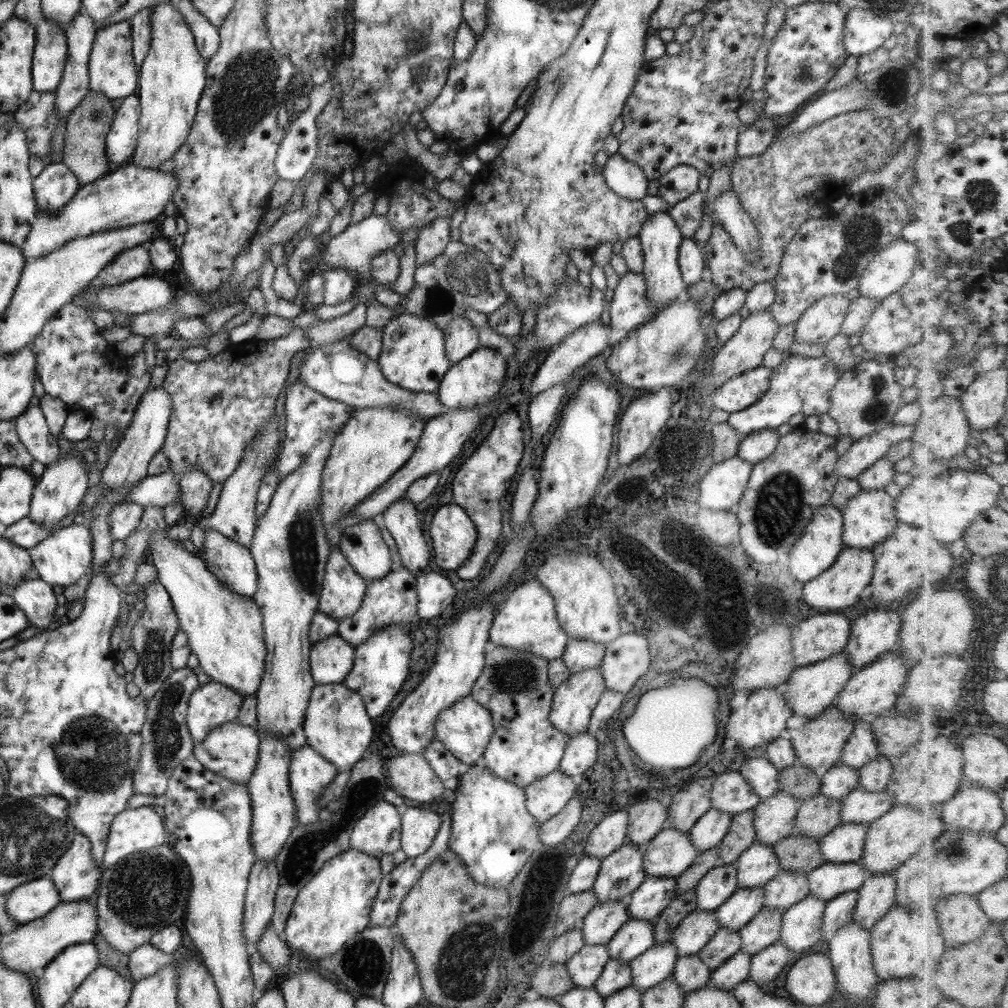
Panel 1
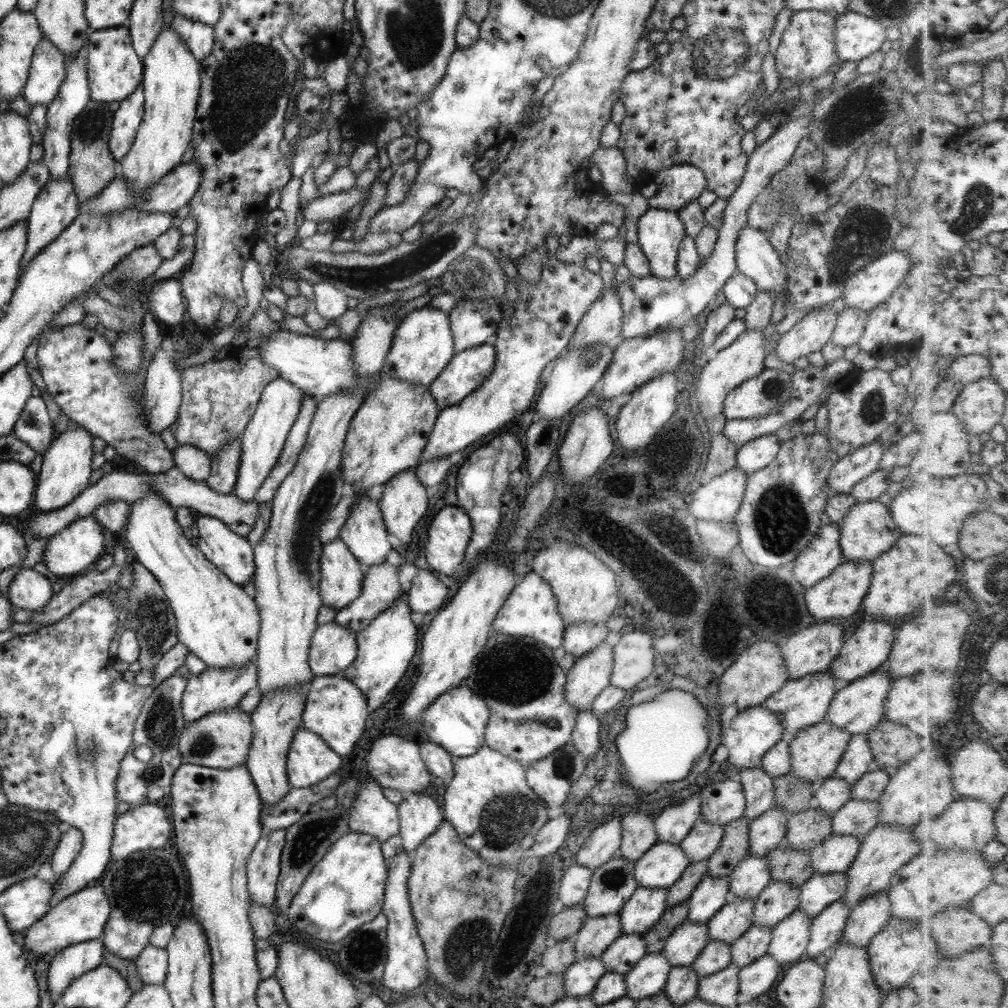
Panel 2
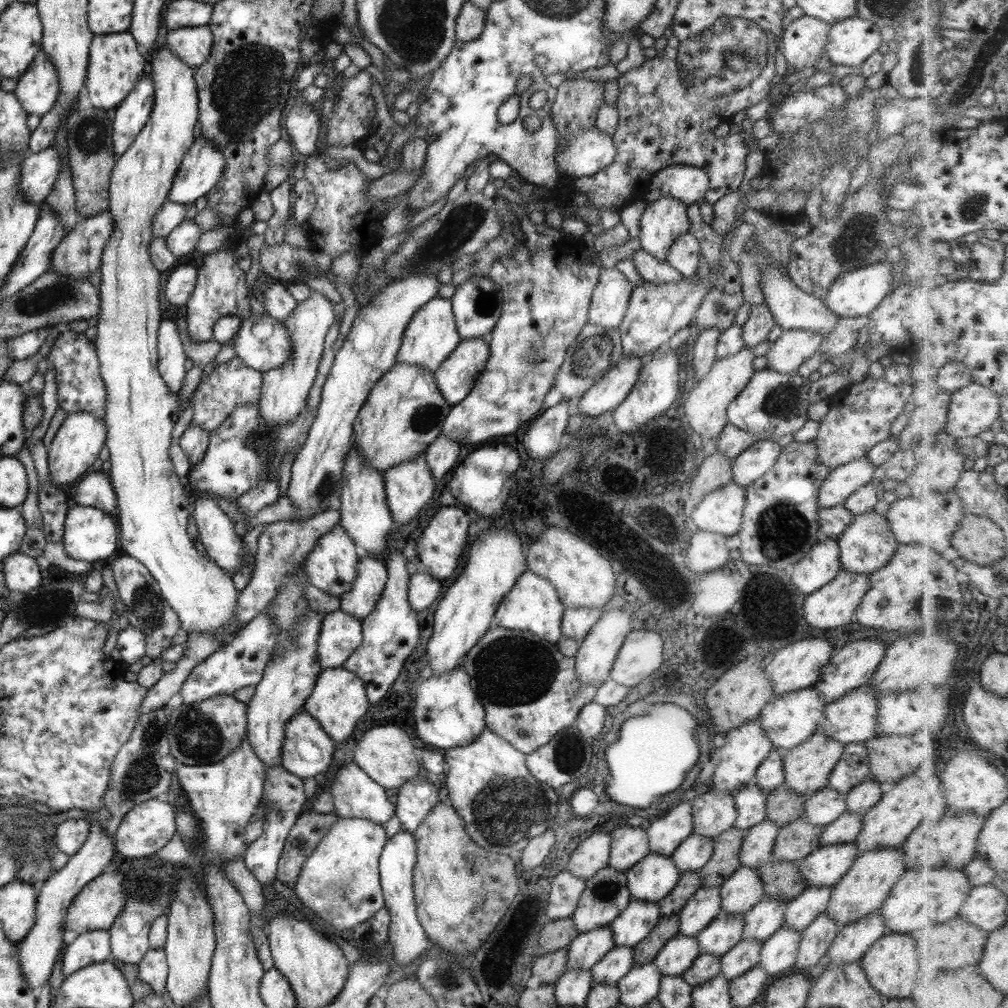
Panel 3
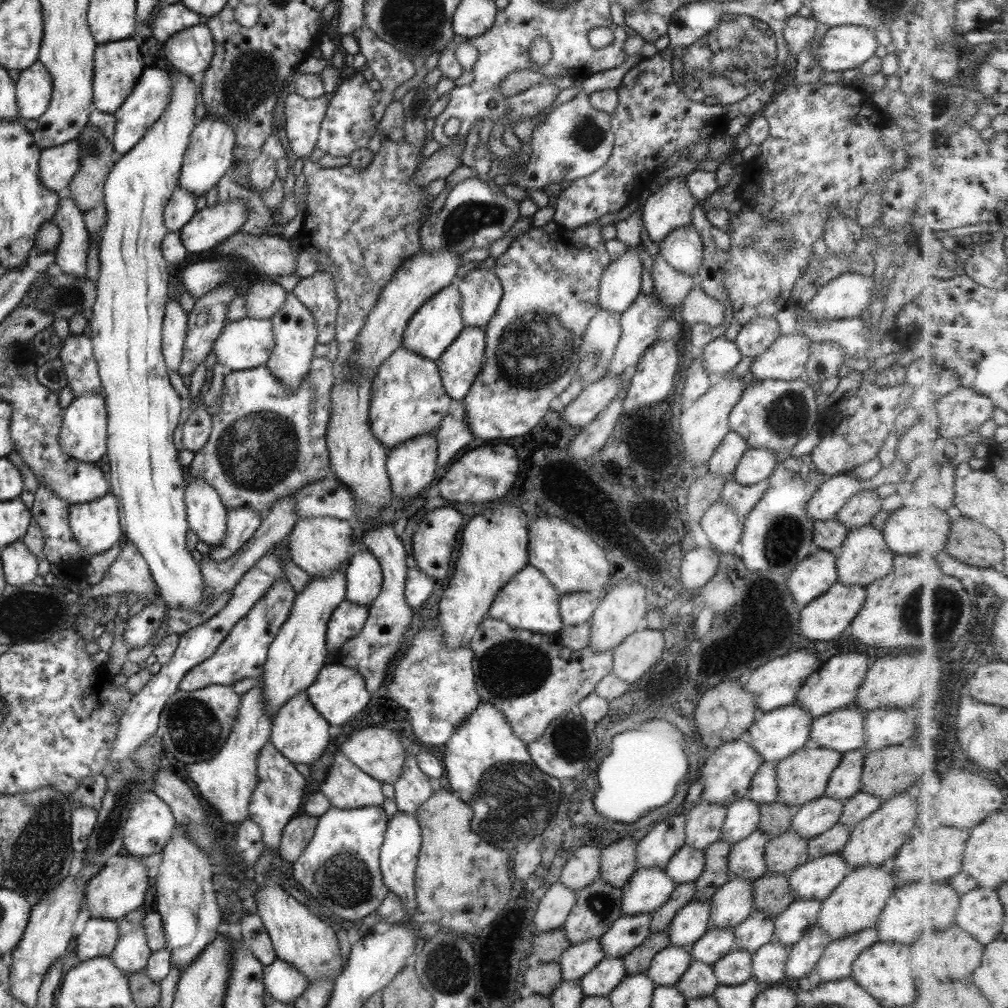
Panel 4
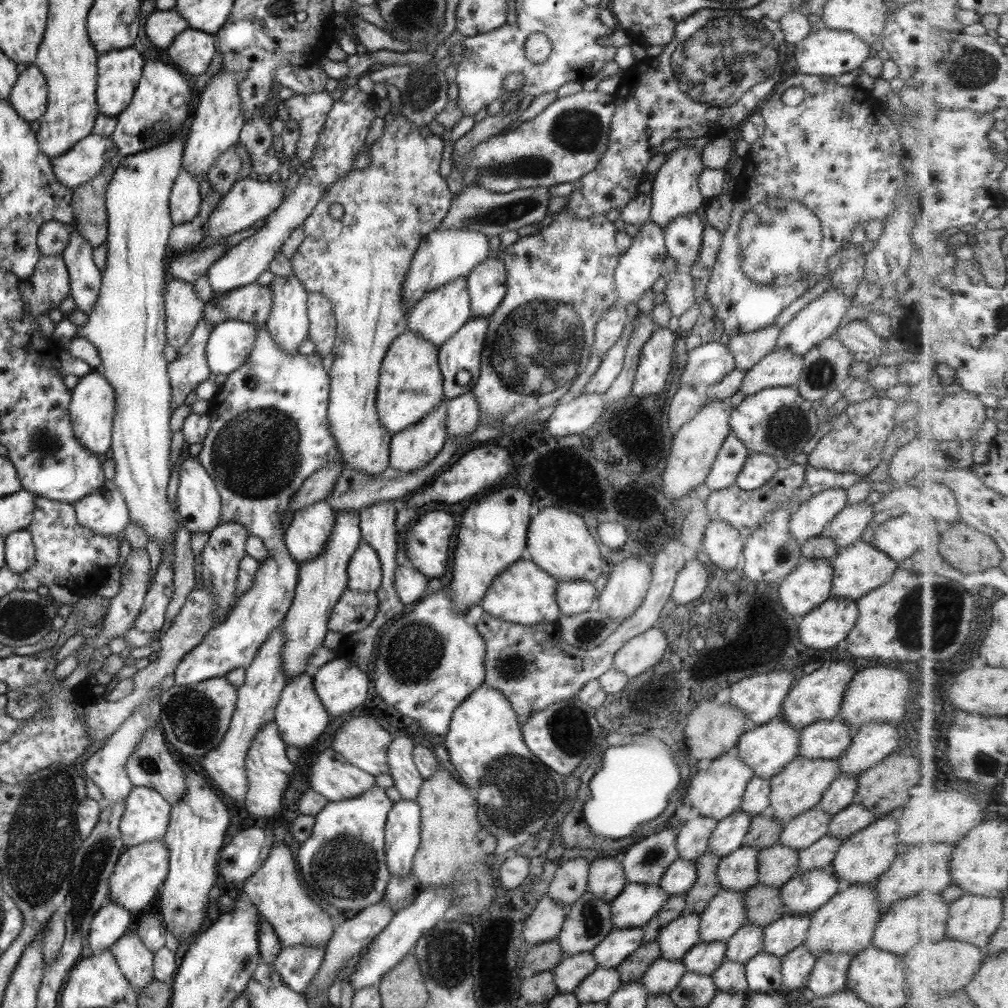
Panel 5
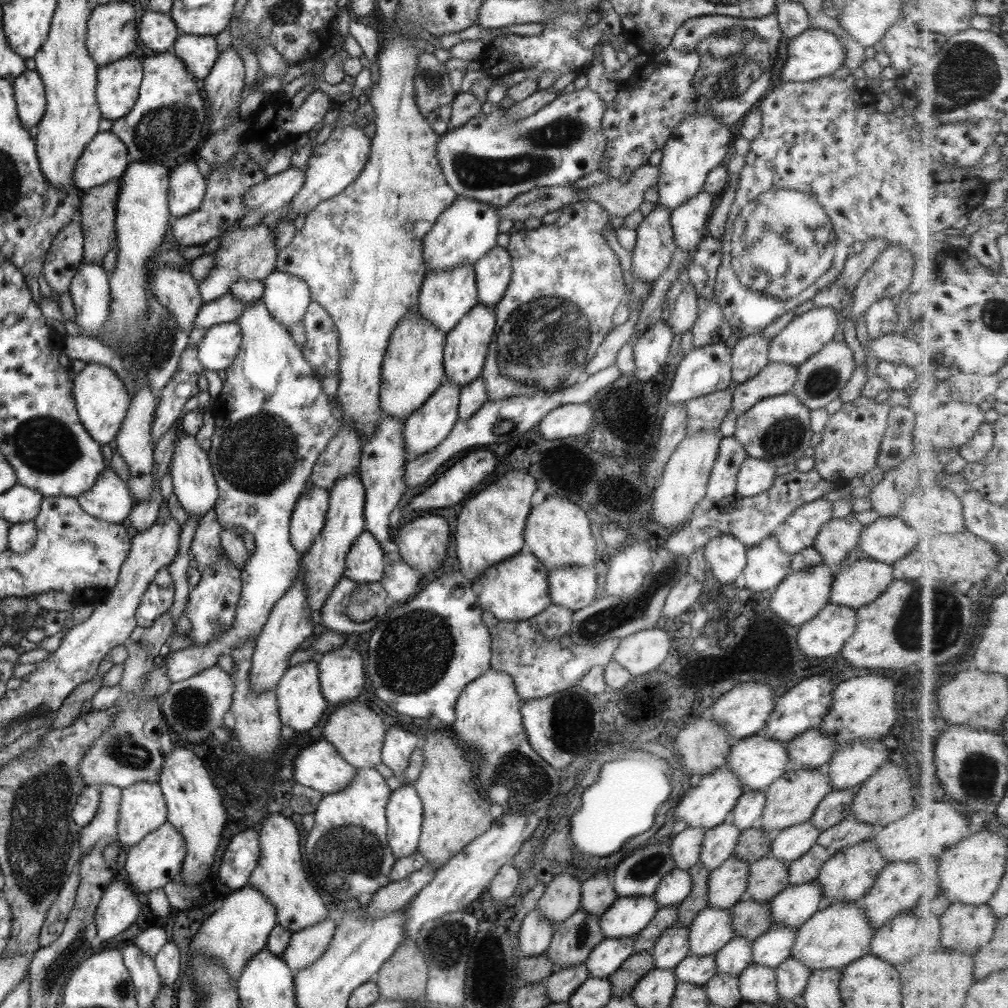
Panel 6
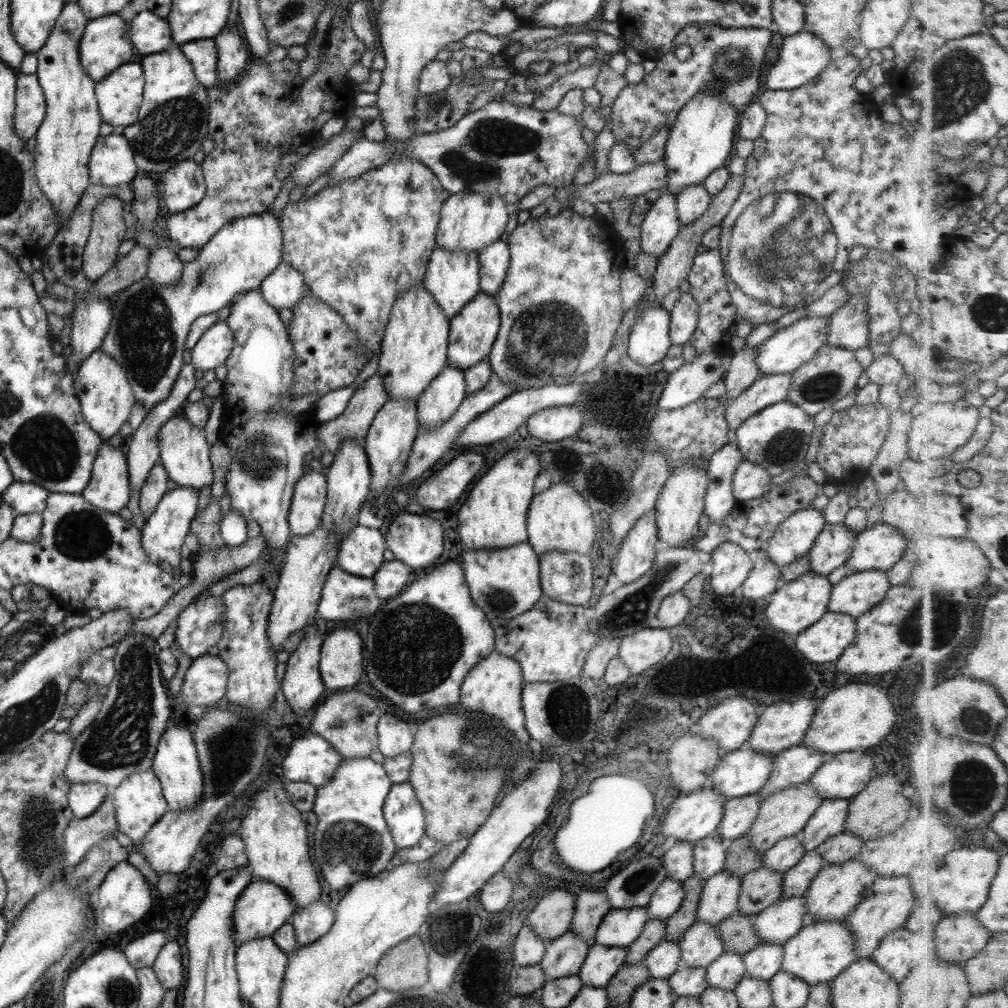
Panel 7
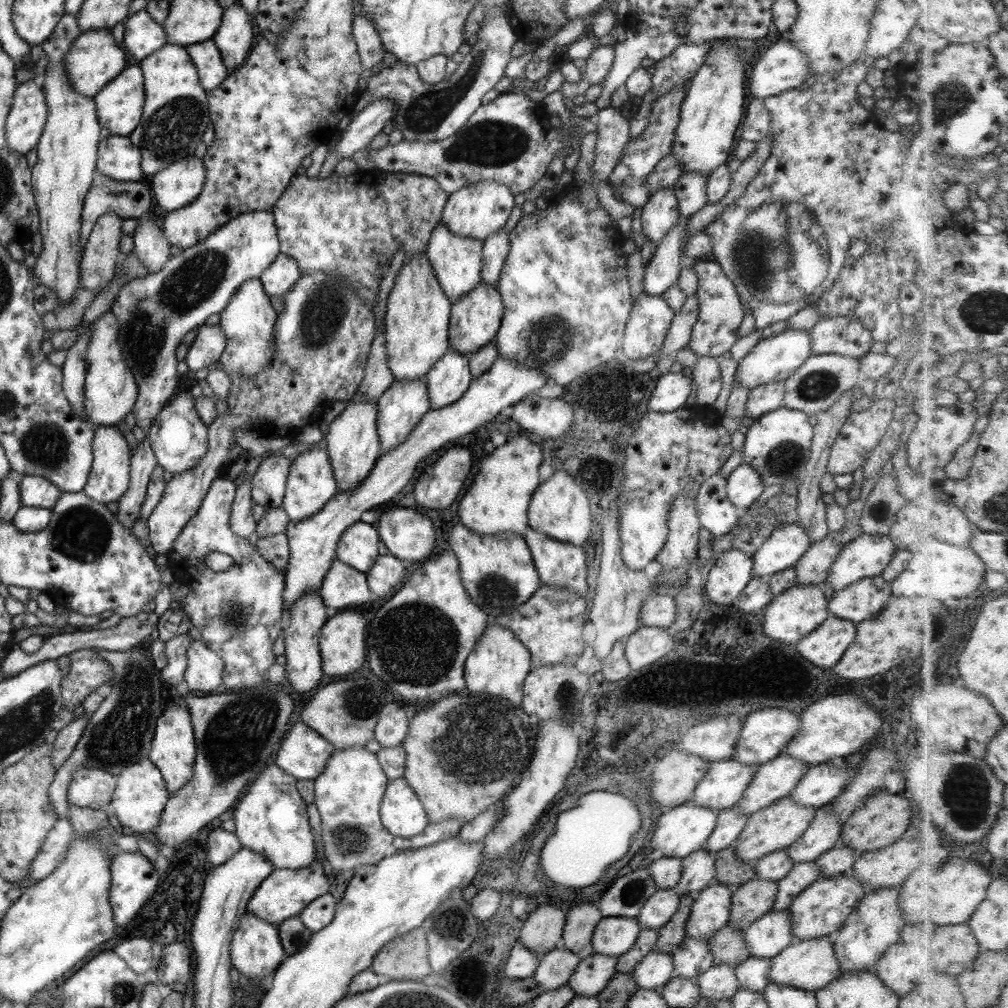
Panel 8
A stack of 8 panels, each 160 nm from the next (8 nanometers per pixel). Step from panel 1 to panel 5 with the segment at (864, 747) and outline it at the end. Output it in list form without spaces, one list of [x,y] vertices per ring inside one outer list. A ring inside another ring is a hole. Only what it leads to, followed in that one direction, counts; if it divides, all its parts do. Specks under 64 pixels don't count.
[[[838,774],[837,778],[823,792],[821,801],[815,806],[815,810],[821,810],[829,816],[833,816],[852,804],[855,797],[857,784],[855,778],[847,774]]]

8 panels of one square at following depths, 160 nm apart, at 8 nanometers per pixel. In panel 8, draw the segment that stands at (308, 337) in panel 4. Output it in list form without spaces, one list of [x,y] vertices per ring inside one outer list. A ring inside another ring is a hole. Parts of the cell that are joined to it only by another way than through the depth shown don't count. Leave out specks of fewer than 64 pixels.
[[[279,253],[260,274],[259,280],[267,297],[283,297],[300,276],[297,263],[287,255]]]

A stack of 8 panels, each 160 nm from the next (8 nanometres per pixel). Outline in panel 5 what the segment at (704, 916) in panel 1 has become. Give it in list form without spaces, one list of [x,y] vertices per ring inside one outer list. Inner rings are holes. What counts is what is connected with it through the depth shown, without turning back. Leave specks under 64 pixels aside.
[[[660,956],[646,968],[639,983],[645,987],[647,996],[666,995],[677,986],[685,971],[679,959],[667,960]]]

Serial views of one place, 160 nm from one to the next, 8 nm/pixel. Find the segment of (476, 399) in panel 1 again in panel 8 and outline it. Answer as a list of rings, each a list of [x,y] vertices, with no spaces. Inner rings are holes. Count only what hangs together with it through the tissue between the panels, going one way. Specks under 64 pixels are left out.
[[[480,283],[463,297],[458,297],[450,307],[448,321],[448,345],[461,355],[469,356],[477,352],[482,346],[494,340],[503,315],[503,306],[496,287]]]

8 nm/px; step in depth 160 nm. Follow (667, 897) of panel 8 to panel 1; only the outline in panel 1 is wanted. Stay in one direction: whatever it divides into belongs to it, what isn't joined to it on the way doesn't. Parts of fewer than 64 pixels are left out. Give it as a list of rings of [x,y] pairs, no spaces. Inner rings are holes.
[[[711,808],[693,824],[687,833],[698,853],[718,847],[727,834],[731,818],[731,815]]]

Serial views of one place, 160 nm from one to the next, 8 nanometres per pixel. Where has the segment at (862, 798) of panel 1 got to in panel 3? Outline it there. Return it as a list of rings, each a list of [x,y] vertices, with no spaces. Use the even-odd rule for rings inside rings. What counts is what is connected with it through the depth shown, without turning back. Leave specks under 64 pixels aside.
[[[846,811],[837,820],[825,825],[819,840],[819,848],[854,842],[862,827],[861,818],[860,814],[849,814]]]

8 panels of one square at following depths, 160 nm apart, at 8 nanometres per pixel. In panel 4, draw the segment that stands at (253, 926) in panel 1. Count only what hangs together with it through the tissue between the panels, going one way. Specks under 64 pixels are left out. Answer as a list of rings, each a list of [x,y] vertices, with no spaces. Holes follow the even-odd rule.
[[[269,741],[258,752],[257,757],[257,785],[251,794],[247,806],[247,819],[260,828],[260,840],[265,850],[275,851],[279,847],[279,840],[283,827],[289,823],[301,807],[305,779],[295,770],[291,764]]]

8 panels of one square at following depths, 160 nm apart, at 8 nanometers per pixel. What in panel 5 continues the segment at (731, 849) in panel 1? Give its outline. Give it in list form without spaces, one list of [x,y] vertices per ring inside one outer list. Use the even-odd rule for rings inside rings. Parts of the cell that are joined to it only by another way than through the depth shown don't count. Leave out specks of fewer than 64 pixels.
[[[707,851],[694,860],[696,879],[692,887],[684,893],[684,913],[703,913],[709,900],[722,890],[716,875],[719,861],[719,857]]]

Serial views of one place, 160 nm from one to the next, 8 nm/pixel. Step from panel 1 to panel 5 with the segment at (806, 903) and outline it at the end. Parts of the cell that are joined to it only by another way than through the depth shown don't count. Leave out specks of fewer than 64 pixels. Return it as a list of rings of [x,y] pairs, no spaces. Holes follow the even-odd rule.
[[[762,950],[744,964],[747,991],[749,993],[768,993],[782,989],[780,973],[782,957],[767,954]]]

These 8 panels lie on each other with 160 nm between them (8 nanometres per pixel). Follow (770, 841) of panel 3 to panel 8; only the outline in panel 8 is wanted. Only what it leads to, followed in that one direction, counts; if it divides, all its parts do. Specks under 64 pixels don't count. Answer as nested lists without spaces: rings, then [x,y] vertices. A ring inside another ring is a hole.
[[[712,881],[709,886],[700,890],[694,897],[695,899],[689,912],[689,919],[687,919],[685,924],[685,936],[686,938],[708,940],[715,934],[715,931],[727,926],[732,891],[729,890],[728,886]]]

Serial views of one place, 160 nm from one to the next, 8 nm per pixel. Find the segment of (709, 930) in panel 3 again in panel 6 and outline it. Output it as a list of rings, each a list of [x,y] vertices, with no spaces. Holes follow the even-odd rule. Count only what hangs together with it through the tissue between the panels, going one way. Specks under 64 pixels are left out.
[[[687,955],[672,970],[677,982],[703,986],[715,973],[715,955]]]

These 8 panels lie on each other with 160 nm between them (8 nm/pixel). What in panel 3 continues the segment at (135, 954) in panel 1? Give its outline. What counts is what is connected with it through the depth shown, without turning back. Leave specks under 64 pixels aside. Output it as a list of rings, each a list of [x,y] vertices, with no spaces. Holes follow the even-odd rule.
[[[147,949],[142,959],[136,964],[140,979],[151,987],[155,994],[161,994],[166,988],[166,976],[168,966],[165,962],[166,956],[162,949]]]

